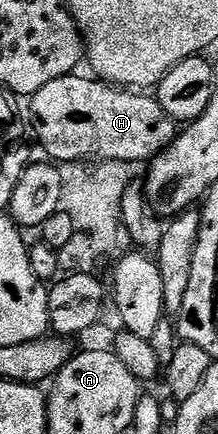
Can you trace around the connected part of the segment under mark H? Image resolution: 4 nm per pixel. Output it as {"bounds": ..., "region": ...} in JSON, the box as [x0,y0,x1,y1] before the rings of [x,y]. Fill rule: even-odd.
{"bounds":[29,74,177,162],"region":[[[80,74],[62,76],[53,82],[45,82],[41,90],[29,97],[31,104],[31,128],[39,139],[39,144],[48,152],[50,159],[87,160],[90,156],[100,156],[100,161],[129,160],[150,162],[165,151],[177,135],[176,121],[159,105],[154,95],[139,90],[128,90],[122,86],[112,86],[98,78],[86,80]]]}

